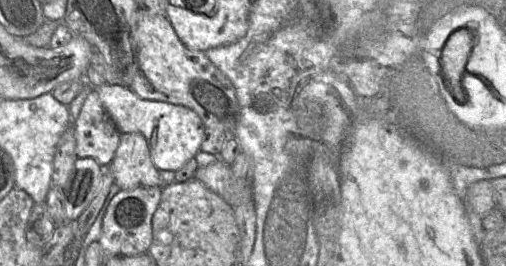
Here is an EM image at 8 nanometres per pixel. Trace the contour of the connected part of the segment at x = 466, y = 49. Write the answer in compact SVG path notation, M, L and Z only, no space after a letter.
M460 28L451 34L442 50L441 74L446 87L454 97L461 91L461 77L474 42L473 32L468 28Z

